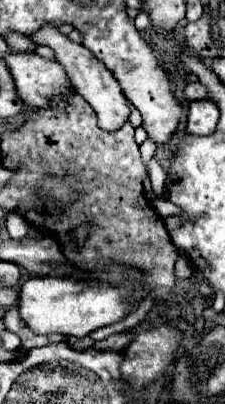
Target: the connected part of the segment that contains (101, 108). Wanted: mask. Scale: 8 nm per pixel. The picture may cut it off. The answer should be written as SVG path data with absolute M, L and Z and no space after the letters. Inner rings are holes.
M55 23L43 25L35 33L31 33L29 39L33 39L37 45L47 45L47 47L53 49L55 59L63 65L63 69L65 69L67 77L71 79L73 87L77 89L77 93L81 93L89 101L89 105L95 109L101 129L115 131L129 119L131 111L129 111L129 107L125 103L125 97L123 97L123 91L121 91L119 83L115 81L113 73L99 59L95 59L93 53L89 53L89 49L85 49L81 43L73 43L67 35L63 35L59 31L59 27Z

